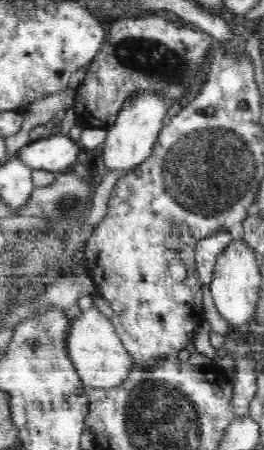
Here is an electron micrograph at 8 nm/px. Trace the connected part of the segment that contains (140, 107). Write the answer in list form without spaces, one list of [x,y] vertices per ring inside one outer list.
[[[142,94],[128,103],[117,115],[112,126],[107,130],[107,138],[104,141],[103,161],[111,171],[113,169],[132,169],[139,166],[152,153],[159,132],[168,119],[168,107],[166,102],[158,94]]]

